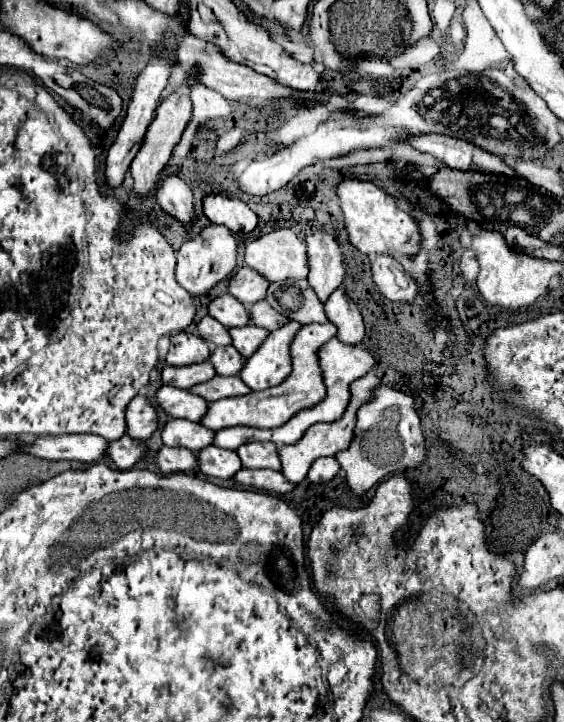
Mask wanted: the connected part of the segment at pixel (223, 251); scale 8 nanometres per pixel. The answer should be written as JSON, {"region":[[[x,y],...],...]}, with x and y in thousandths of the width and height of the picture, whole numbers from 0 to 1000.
{"region":[[[394,312],[365,314],[348,331],[330,334],[316,345],[316,367],[312,367],[312,389],[340,409],[365,409],[379,395],[397,389],[418,370],[418,331]]]}

